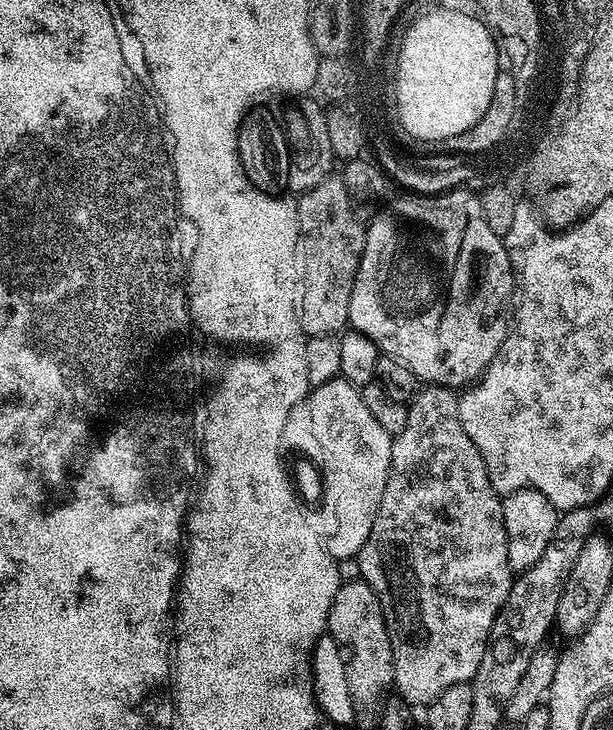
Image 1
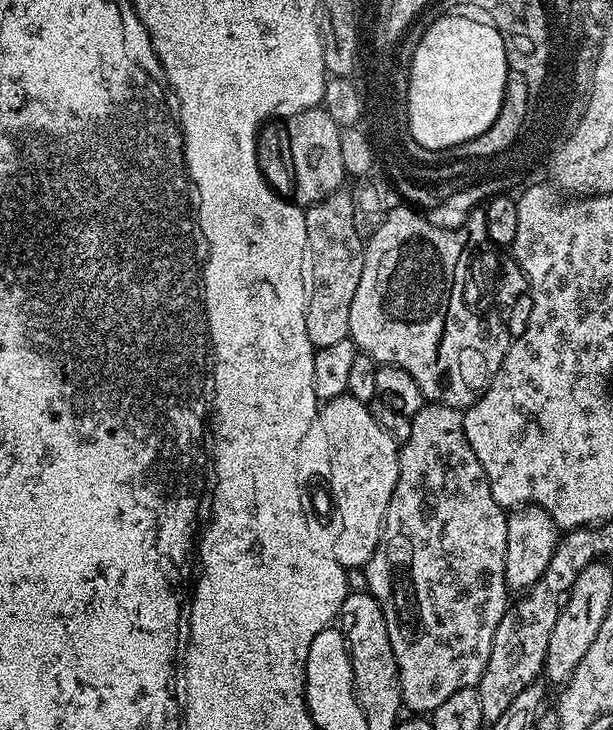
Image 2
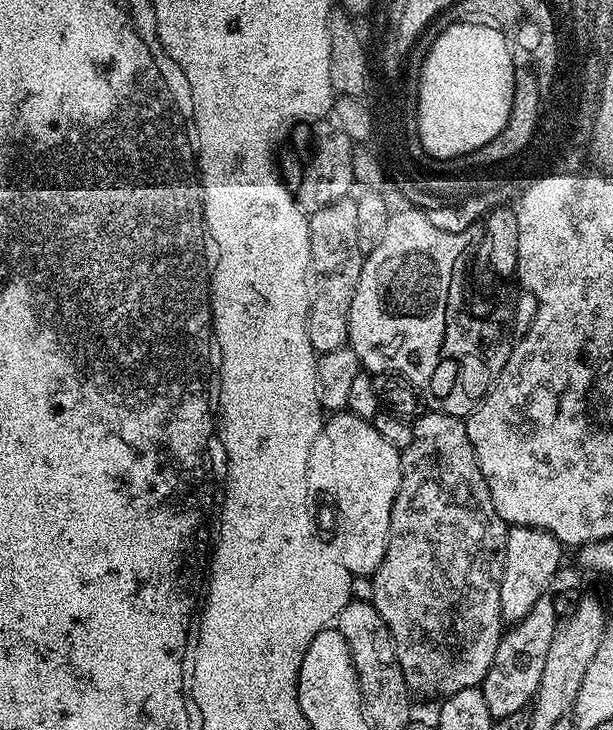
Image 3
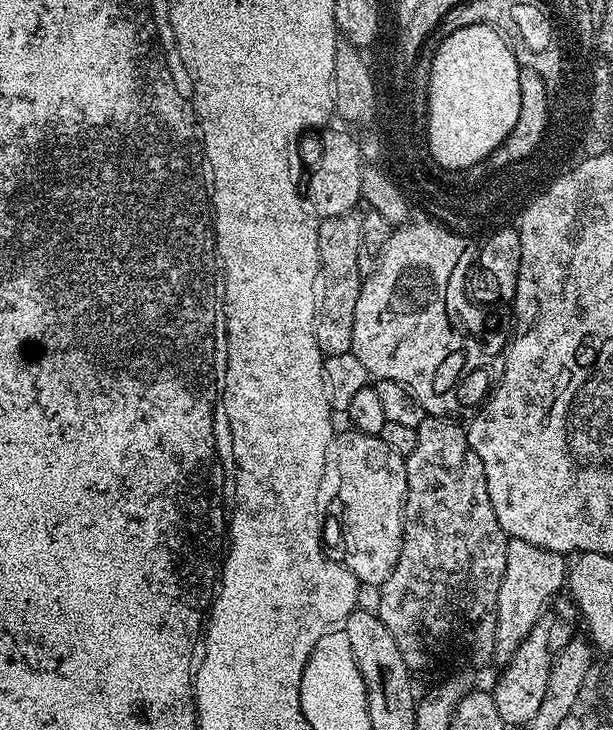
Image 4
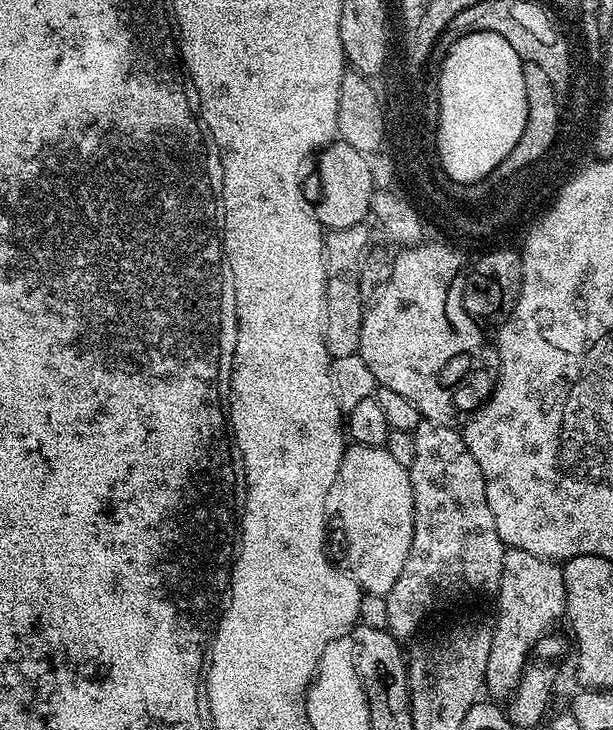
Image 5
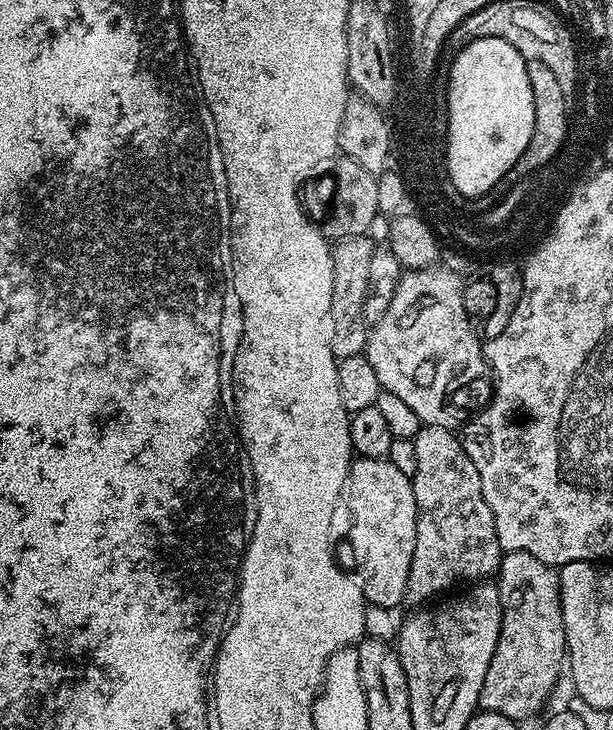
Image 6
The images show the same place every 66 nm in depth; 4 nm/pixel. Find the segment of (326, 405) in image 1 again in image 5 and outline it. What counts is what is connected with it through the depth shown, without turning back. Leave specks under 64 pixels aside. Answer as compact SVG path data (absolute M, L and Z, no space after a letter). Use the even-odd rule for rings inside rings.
M349 443L343 451L336 479L340 492L340 524L348 543L346 568L364 592L385 597L394 582L398 582L398 574L402 574L402 566L406 566L410 554L414 498L409 468L401 466L387 447Z

